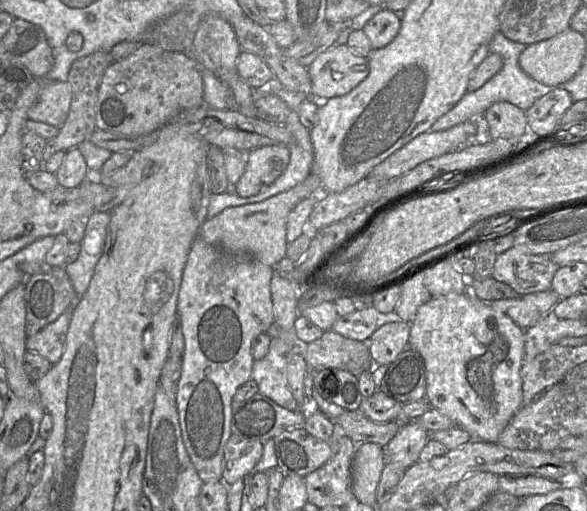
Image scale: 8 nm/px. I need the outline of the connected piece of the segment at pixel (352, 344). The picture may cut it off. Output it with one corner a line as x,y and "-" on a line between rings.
332,330
324,331
319,339
308,344
302,344
300,353
308,365
308,370
337,368
359,377
365,371
372,371
375,365
367,342
346,338

